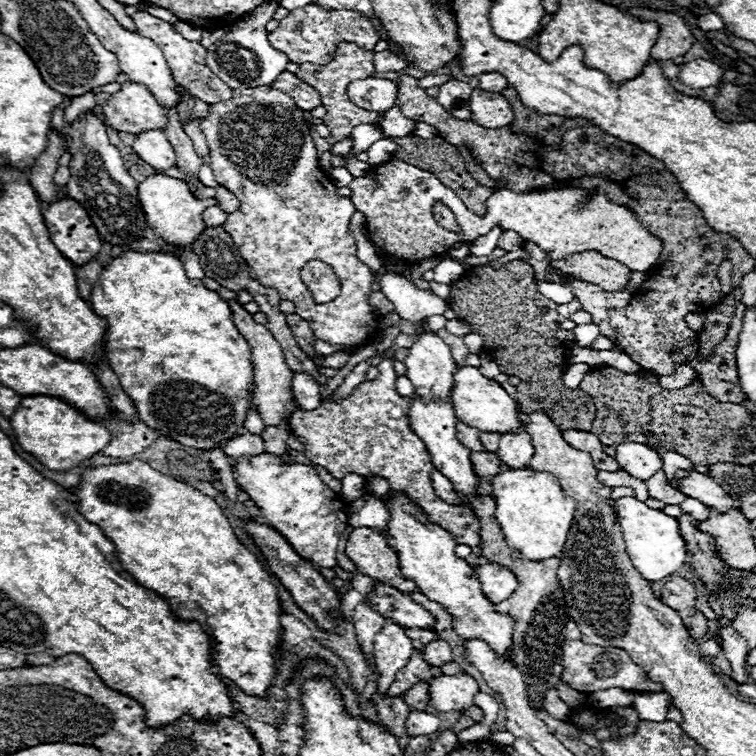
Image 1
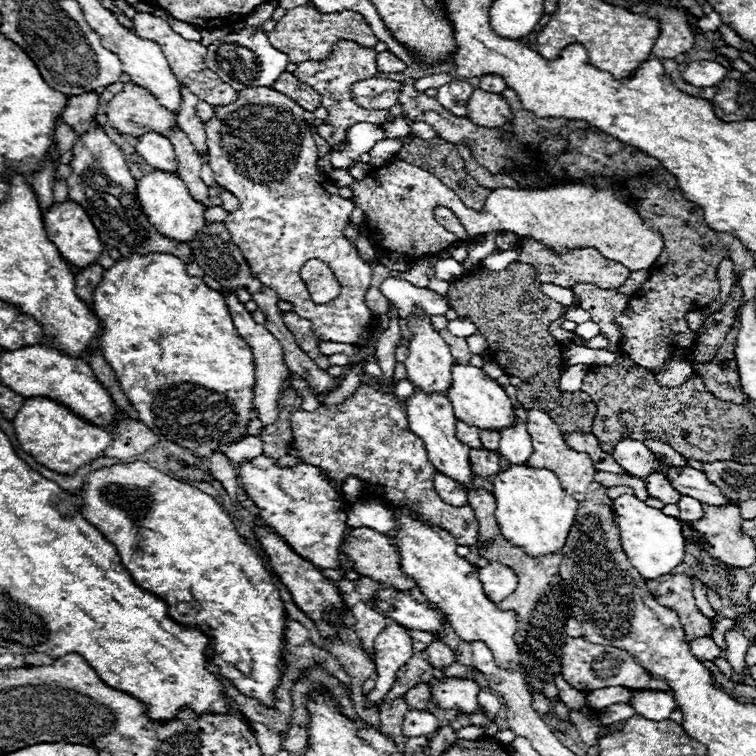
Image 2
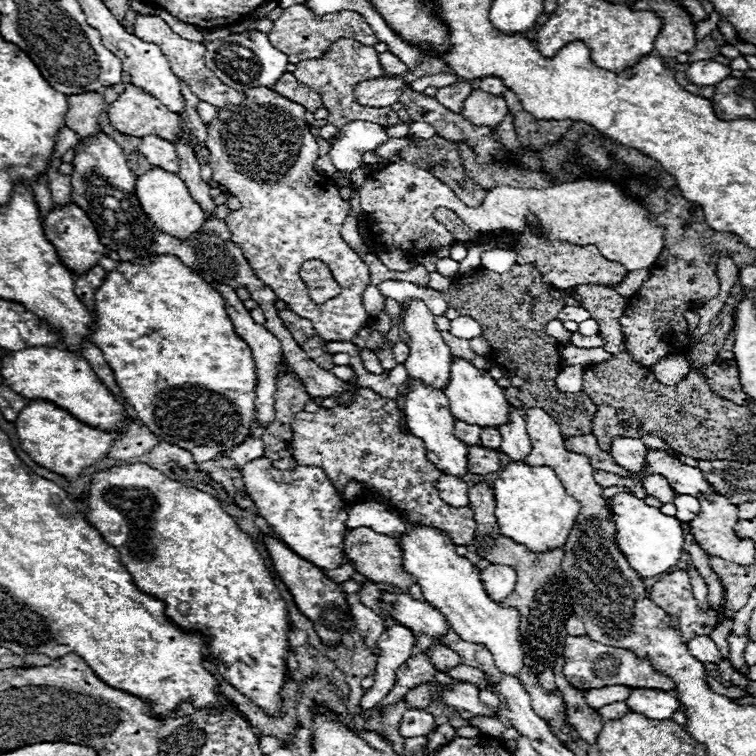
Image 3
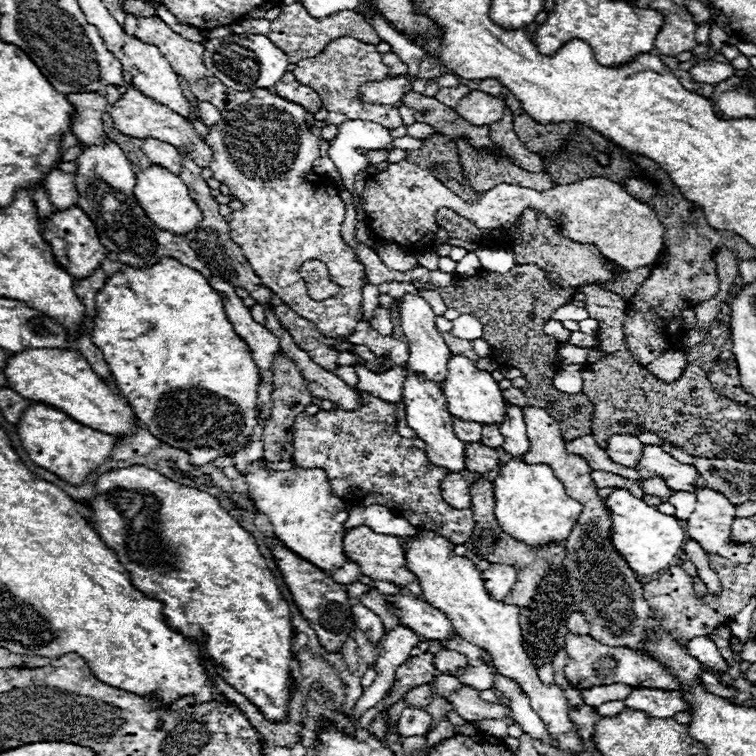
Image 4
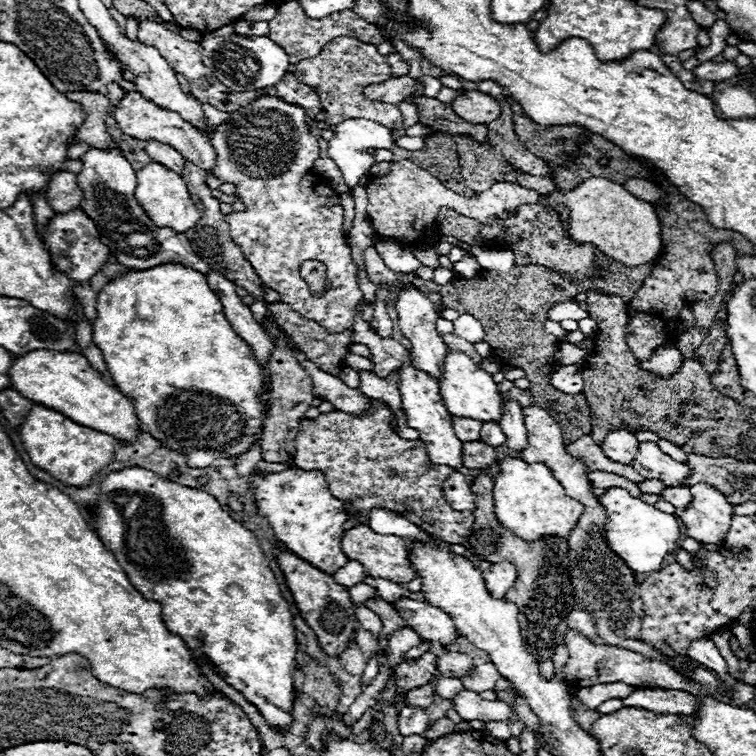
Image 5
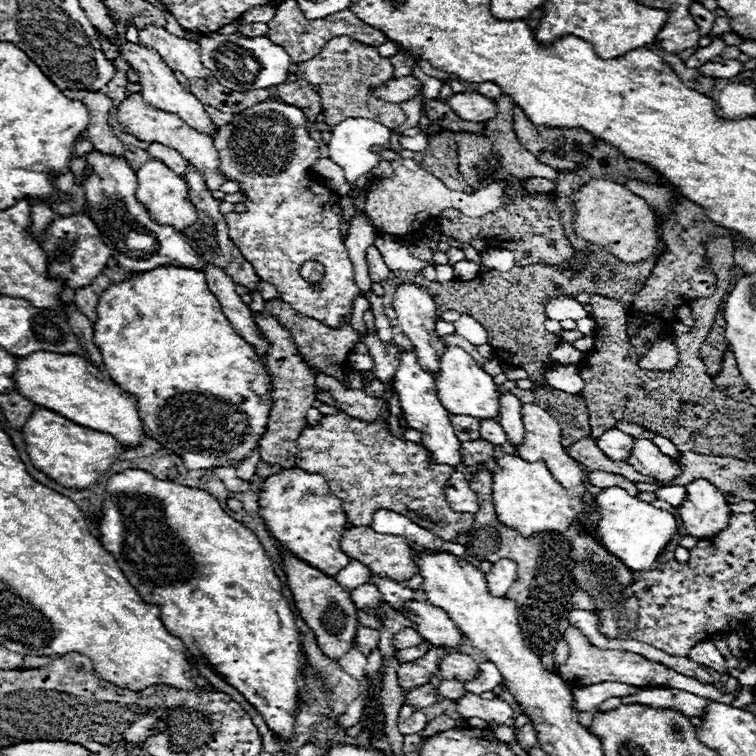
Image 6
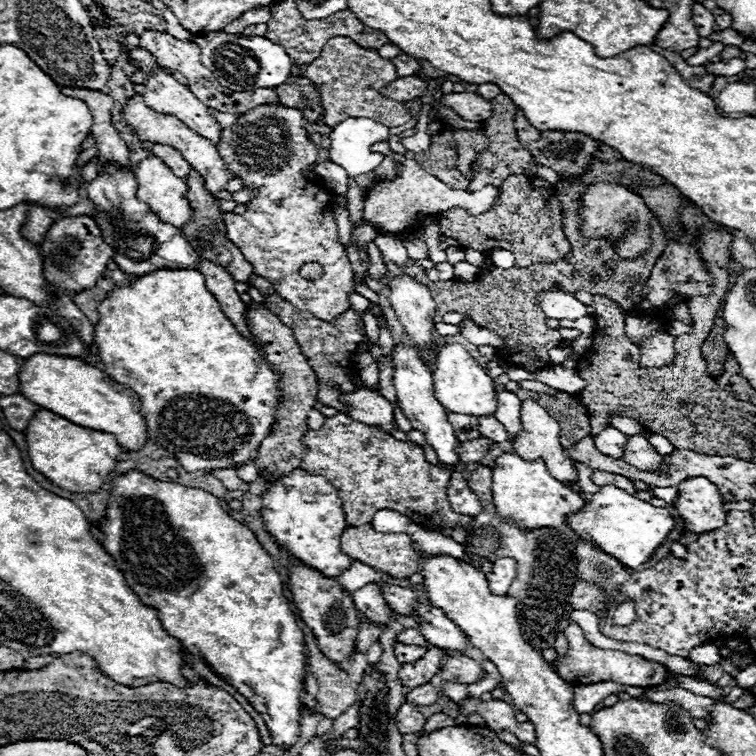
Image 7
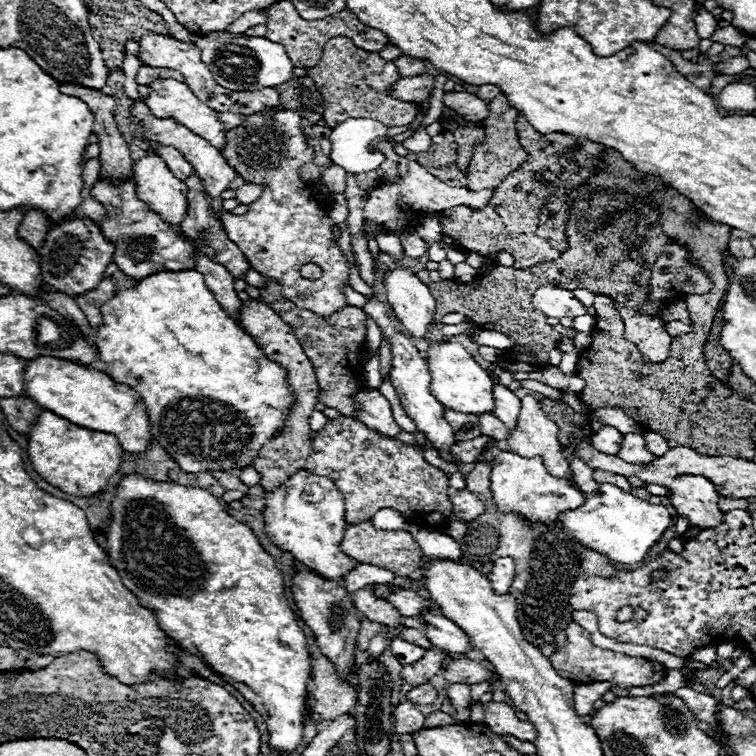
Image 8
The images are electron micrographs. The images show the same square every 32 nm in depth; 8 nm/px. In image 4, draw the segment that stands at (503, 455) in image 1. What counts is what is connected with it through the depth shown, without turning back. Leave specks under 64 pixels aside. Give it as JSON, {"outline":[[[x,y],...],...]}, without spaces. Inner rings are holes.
{"outline":[[[510,402],[506,404],[506,418],[500,424],[500,430],[504,434],[502,448],[514,458],[522,458],[530,442],[526,436],[526,424],[524,424],[524,414],[520,406],[514,406]]]}

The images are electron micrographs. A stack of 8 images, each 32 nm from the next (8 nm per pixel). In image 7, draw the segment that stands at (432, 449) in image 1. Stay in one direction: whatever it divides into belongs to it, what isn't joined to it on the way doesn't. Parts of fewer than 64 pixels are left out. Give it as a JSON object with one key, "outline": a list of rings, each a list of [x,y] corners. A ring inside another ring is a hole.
{"outline":[[[394,342],[394,350],[392,350],[392,358],[394,358],[394,388],[398,394],[398,402],[400,408],[404,410],[406,418],[412,422],[412,426],[420,432],[424,432],[426,442],[436,450],[438,460],[444,464],[458,464],[458,456],[454,452],[454,448],[460,444],[454,436],[454,430],[446,418],[446,408],[434,398],[434,390],[432,390],[432,374],[428,370],[428,366],[420,360],[420,354],[414,346],[404,344],[404,342]]]}

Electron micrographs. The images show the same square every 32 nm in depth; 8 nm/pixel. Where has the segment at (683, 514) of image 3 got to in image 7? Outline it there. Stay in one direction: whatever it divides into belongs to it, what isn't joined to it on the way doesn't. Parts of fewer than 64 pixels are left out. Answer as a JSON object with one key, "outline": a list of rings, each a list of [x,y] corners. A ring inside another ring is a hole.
{"outline":[[[650,486],[650,492],[652,492],[656,498],[662,498],[662,500],[666,500],[668,504],[672,504],[672,502],[674,502],[674,498],[676,498],[676,488],[672,488],[672,486],[668,486],[668,488]]]}

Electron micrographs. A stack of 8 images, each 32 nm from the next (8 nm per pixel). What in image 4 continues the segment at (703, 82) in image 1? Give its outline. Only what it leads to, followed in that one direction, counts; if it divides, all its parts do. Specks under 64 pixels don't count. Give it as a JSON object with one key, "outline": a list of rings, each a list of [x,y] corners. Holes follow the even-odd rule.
{"outline":[[[704,60],[704,62],[698,62],[694,68],[690,68],[690,74],[694,76],[694,80],[708,82],[708,84],[718,84],[726,78],[732,78],[734,72],[736,70],[732,64],[720,64],[714,60]]]}

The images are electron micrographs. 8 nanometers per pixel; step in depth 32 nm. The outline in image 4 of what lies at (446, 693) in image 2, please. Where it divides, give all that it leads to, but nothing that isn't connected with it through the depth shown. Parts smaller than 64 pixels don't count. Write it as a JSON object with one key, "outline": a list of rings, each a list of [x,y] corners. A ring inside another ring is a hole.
{"outline":[[[462,686],[460,690],[456,690],[448,700],[454,706],[454,710],[468,722],[484,720],[484,718],[500,720],[500,718],[506,718],[506,714],[510,712],[508,706],[488,704],[488,702],[480,700],[478,692],[474,688],[468,688],[468,686]]]}

